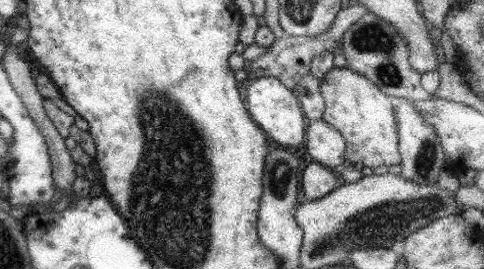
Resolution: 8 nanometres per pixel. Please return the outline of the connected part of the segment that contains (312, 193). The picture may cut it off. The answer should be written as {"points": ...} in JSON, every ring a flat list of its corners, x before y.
{"points":[[311,162,301,171,300,190,305,203,317,201,325,197,333,188,337,187,335,177,325,167]]}

